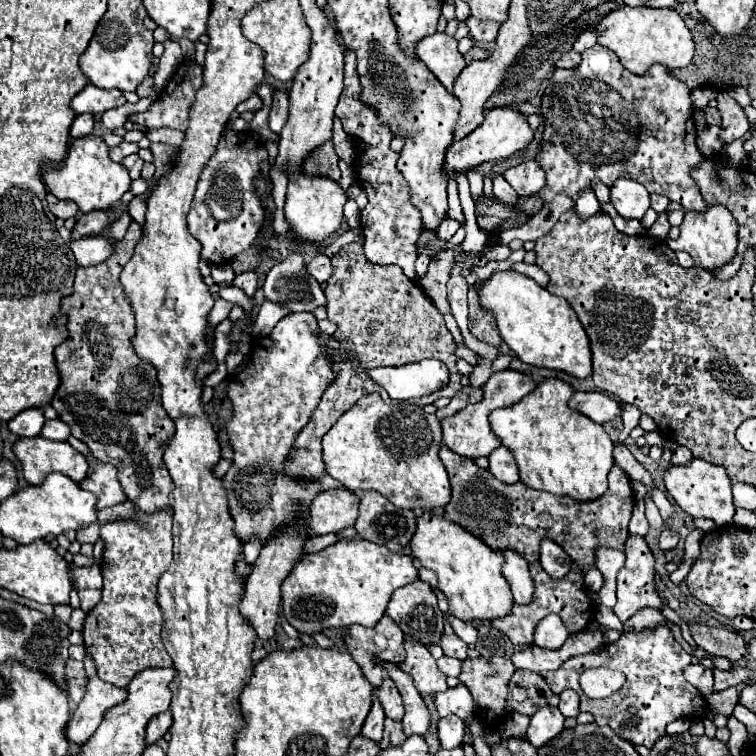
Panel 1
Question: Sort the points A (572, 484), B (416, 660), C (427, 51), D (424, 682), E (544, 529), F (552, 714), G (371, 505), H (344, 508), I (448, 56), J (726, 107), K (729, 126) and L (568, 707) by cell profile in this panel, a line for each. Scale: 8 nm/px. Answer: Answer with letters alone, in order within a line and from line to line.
A
B D
C I
E
F
G
H
J K
L

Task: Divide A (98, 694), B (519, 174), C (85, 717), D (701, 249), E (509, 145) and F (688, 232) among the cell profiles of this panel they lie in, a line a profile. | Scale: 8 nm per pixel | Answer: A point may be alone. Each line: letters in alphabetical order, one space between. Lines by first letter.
A C
B
D F
E

